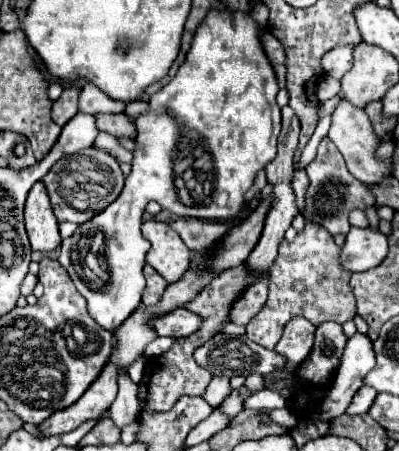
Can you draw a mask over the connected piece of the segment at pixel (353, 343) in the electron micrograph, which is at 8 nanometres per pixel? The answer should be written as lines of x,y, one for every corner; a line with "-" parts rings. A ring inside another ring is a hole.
356,332
346,348
340,362
340,368
334,378
334,386
328,394
328,404
320,406
312,418
332,420
332,416
340,416
346,412
352,396
362,386
362,378
374,368
374,350
372,340
366,334

